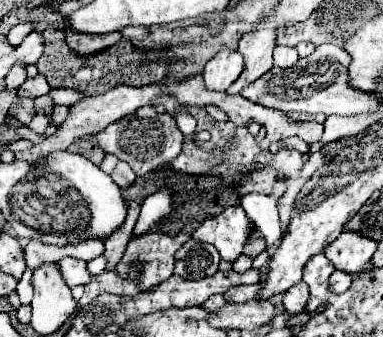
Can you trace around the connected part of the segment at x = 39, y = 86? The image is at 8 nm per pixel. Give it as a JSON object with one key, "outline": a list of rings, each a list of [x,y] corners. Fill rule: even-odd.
{"outline":[[[41,75],[41,77],[35,77],[35,79],[27,79],[27,81],[19,87],[19,95],[21,95],[21,97],[31,97],[31,99],[35,99],[35,97],[39,97],[39,95],[47,95],[49,91],[51,91],[51,87],[43,75]]]}

